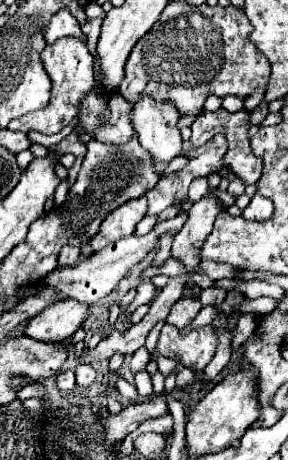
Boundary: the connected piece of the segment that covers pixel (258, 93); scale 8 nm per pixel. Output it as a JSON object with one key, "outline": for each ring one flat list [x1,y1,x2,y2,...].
{"outline":[[257,88,249,98,244,100,244,109,248,112,253,112,255,108,261,103,264,99,266,88]]}

